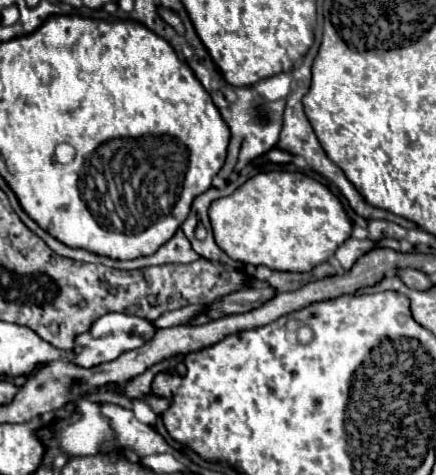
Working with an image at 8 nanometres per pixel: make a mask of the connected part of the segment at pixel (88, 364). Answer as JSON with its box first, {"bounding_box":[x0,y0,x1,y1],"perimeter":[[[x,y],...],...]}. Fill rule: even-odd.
{"bounding_box":[69,313,157,369],"perimeter":[[[107,313],[107,315],[99,317],[87,331],[83,331],[75,337],[75,349],[69,351],[69,361],[77,367],[91,369],[95,365],[117,359],[125,351],[141,347],[141,343],[147,343],[153,337],[153,331],[157,331],[157,329],[147,319],[125,315],[125,313]]]}

